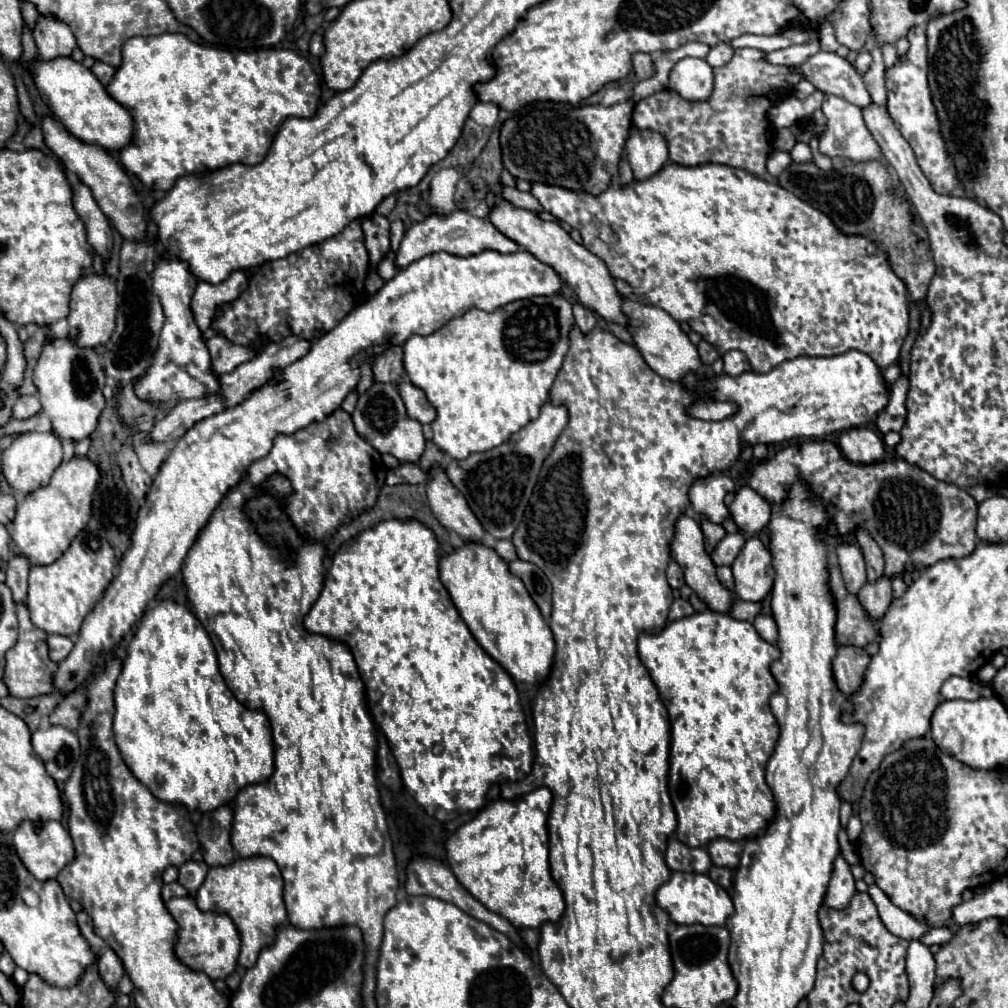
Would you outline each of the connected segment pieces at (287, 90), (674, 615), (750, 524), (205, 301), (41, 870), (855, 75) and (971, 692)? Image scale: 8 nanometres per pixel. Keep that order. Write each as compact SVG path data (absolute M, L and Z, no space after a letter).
M157 34L157 36L139 36L139 38L127 40L123 46L123 64L117 70L111 84L107 86L107 92L119 104L123 104L135 120L135 138L133 138L131 148L127 148L121 154L121 162L127 168L127 172L135 174L147 188L157 190L157 192L171 190L175 180L181 176L205 174L205 172L213 172L213 170L219 170L219 168L225 168L231 164L239 164L239 162L241 164L263 162L263 156L267 156L267 152L271 148L271 140L275 138L275 132L279 130L279 124L283 124L283 120L287 120L287 118L311 118L311 116L315 116L315 112L319 110L319 96L321 96L317 74L311 70L309 62L293 50L263 48L263 50L255 50L255 52L229 52L229 50L219 50L213 46L195 44L195 42L187 40L183 34Z
M677 598L677 600L671 604L671 610L669 610L669 620L673 622L673 620L679 620L679 618L683 618L683 616L691 616L693 612L695 612L695 608L693 608L687 600Z
M743 486L737 494L729 512L739 526L739 530L747 534L755 534L765 528L771 520L771 506L749 486Z
M233 272L227 280L221 284L209 284L203 280L197 280L193 298L191 298L191 312L195 316L195 322L201 330L207 330L211 326L211 318L223 302L235 300L247 286L245 272Z
M25 820L25 822L21 822L17 826L17 830L13 832L13 846L15 846L19 858L23 860L23 864L27 866L27 870L37 880L55 878L59 874L59 870L75 858L73 840L71 840L69 832L57 820L47 820L47 822L31 822L31 820Z
M821 50L815 56L811 56L805 64L795 68L803 72L805 80L815 84L815 88L821 92L843 96L855 106L865 106L871 102L871 96L865 90L855 64L847 58L841 58L835 52Z
M951 676L945 680L945 684L941 686L941 696L945 700L977 700L981 696L993 696L991 688L985 688L969 678L961 678L961 676Z

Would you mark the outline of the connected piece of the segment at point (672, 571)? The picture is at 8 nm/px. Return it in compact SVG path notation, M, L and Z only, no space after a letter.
M671 562L671 564L669 564L669 568L667 568L667 580L669 580L671 588L681 588L681 586L685 584L685 580L683 580L683 570L679 568L677 562Z

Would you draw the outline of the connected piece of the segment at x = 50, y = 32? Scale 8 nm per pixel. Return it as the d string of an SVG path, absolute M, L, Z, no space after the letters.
M39 16L33 38L37 44L37 58L41 62L49 62L55 58L71 58L73 50L77 48L75 36L69 26L51 16Z

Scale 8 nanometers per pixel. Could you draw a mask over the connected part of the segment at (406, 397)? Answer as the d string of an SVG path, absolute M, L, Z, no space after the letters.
M409 380L399 382L399 394L403 396L403 404L407 408L407 416L419 420L421 424L431 424L435 420L435 408L427 402L425 392L411 384Z

